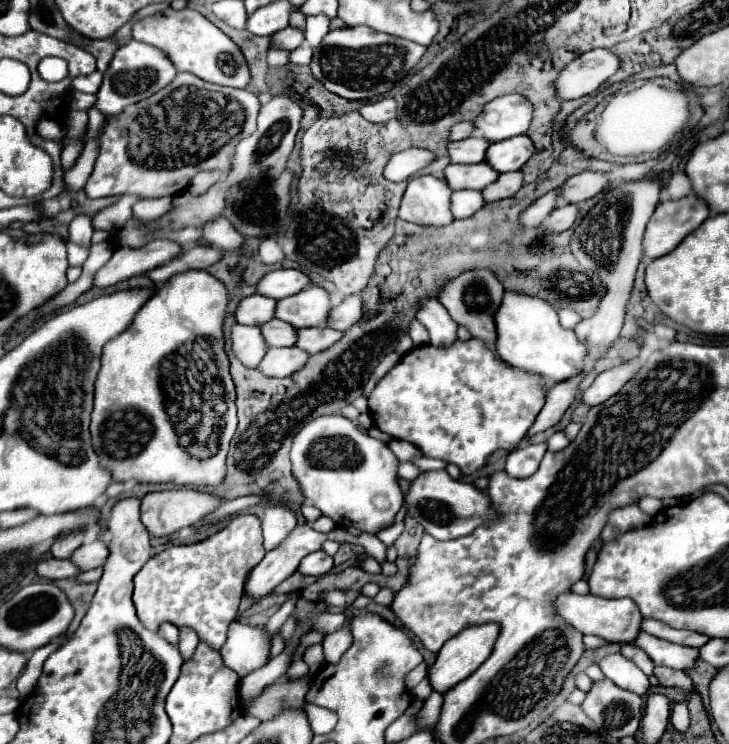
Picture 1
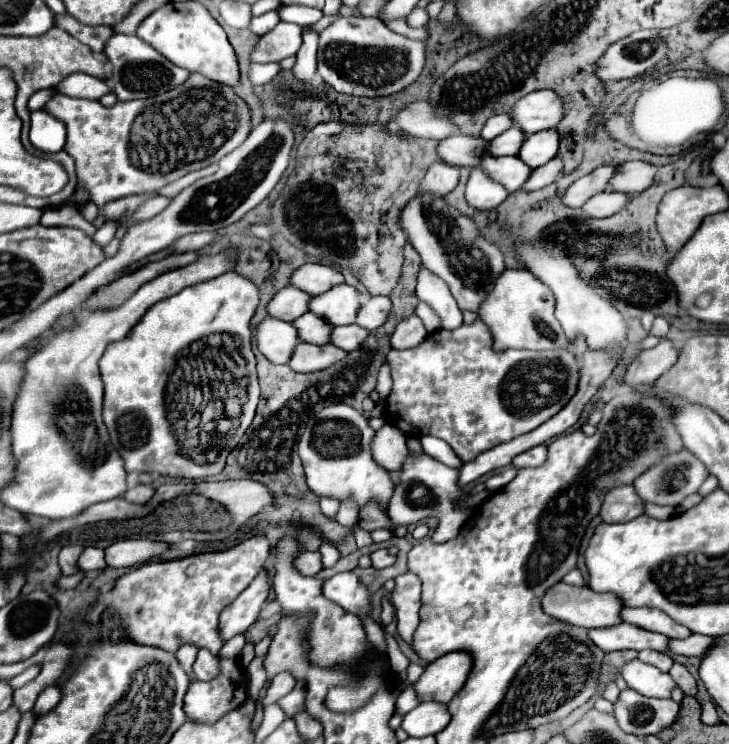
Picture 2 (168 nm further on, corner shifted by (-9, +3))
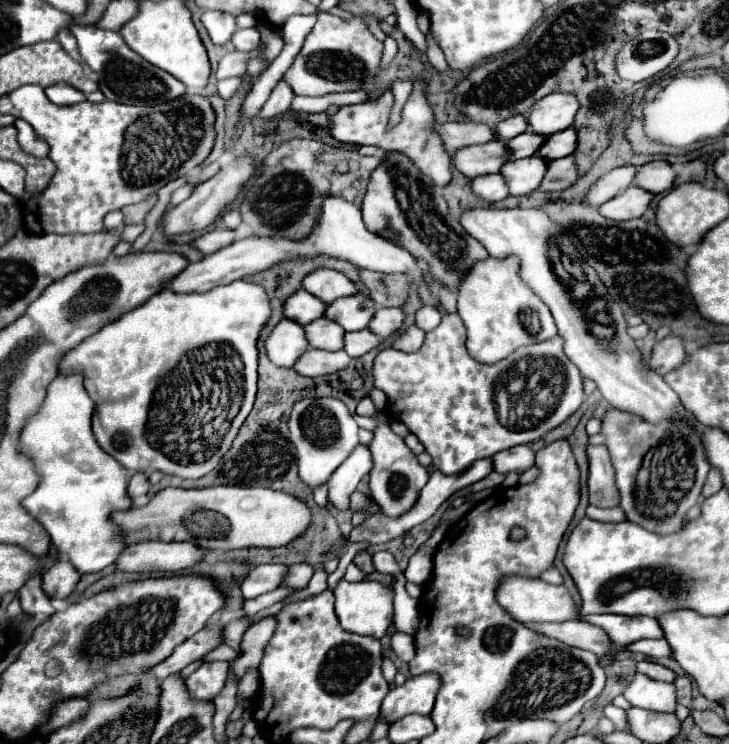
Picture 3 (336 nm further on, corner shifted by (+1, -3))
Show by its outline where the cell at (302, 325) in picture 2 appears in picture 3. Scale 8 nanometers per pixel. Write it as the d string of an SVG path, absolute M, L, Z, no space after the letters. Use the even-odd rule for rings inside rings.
M318 318L306 324L304 332L312 348L318 348L318 350L340 350L342 348L344 328L340 328L336 322L328 318Z

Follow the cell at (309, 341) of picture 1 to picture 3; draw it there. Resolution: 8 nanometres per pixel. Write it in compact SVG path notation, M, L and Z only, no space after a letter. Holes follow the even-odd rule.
M360 330L360 332L346 332L344 336L344 352L350 358L358 358L362 354L366 354L368 350L372 350L374 346L378 346L380 338L376 334L372 334L370 330Z

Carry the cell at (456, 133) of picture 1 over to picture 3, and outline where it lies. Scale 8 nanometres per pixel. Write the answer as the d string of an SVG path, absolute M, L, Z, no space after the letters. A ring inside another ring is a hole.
M512 116L508 120L502 120L494 126L494 138L496 140L510 140L518 134L522 134L528 128L528 122L524 120L524 116Z

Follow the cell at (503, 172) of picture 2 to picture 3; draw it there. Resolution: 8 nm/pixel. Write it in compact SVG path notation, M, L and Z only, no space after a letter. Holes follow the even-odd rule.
M538 156L506 162L500 168L500 174L508 184L510 196L522 196L534 192L546 174L546 166L548 162L540 160Z

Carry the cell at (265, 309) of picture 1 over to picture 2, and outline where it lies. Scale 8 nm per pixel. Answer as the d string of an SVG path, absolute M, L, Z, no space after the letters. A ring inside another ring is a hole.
M286 286L270 300L268 312L274 318L292 322L294 318L300 318L302 314L308 312L308 302L310 302L310 294L294 288L294 286Z

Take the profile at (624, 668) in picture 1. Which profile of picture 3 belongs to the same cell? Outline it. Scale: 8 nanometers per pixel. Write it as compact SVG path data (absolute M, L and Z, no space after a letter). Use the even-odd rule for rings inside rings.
M634 674L630 684L624 688L624 698L636 708L658 712L674 712L676 706L674 684L656 682L644 674Z

